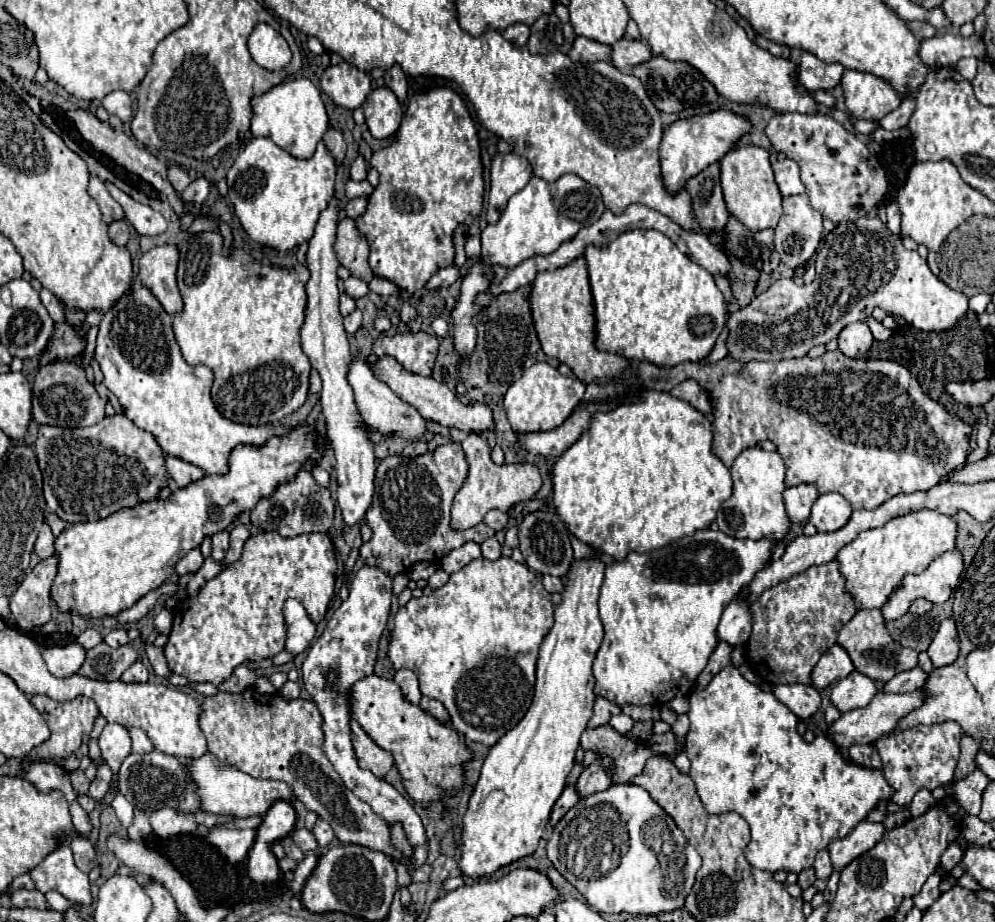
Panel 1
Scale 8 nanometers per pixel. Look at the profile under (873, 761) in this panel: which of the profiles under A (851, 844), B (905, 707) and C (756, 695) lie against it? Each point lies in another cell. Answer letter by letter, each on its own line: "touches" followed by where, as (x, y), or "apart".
A: apart
B: touches (860, 744)
C: touches (860, 764)

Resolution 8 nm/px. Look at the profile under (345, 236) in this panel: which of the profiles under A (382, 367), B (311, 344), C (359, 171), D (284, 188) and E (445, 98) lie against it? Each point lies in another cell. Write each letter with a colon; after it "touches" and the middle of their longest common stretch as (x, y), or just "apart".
A: apart
B: touches (334, 244)
C: apart
D: apart
E: touches (367, 244)

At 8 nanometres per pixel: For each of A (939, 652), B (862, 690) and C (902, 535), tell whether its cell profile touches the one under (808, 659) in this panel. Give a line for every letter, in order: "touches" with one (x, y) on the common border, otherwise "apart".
A: apart
B: apart
C: touches (844, 584)

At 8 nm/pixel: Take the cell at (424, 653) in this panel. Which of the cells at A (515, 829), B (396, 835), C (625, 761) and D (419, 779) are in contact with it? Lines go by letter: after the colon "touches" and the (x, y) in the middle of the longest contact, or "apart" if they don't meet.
A: touches (534, 682)
B: apart
C: apart
D: touches (457, 732)

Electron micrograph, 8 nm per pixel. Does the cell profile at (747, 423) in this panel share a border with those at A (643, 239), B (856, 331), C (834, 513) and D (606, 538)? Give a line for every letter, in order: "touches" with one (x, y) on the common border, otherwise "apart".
A: touches (667, 365)
B: touches (849, 356)
C: touches (839, 494)
D: touches (713, 452)

